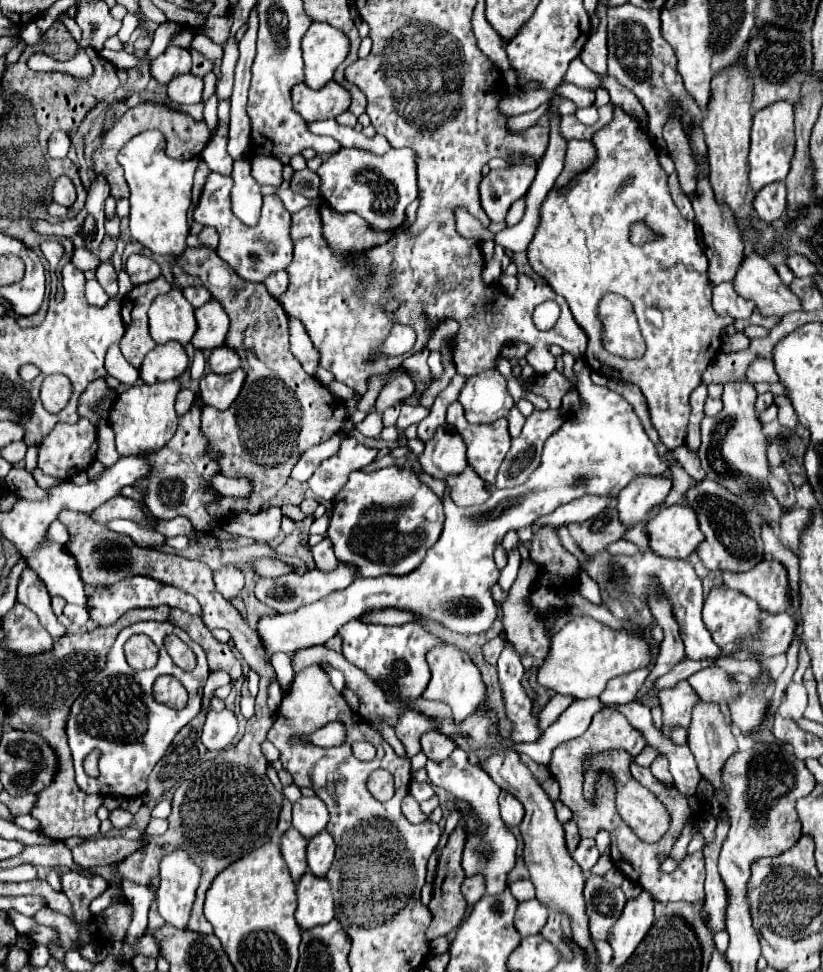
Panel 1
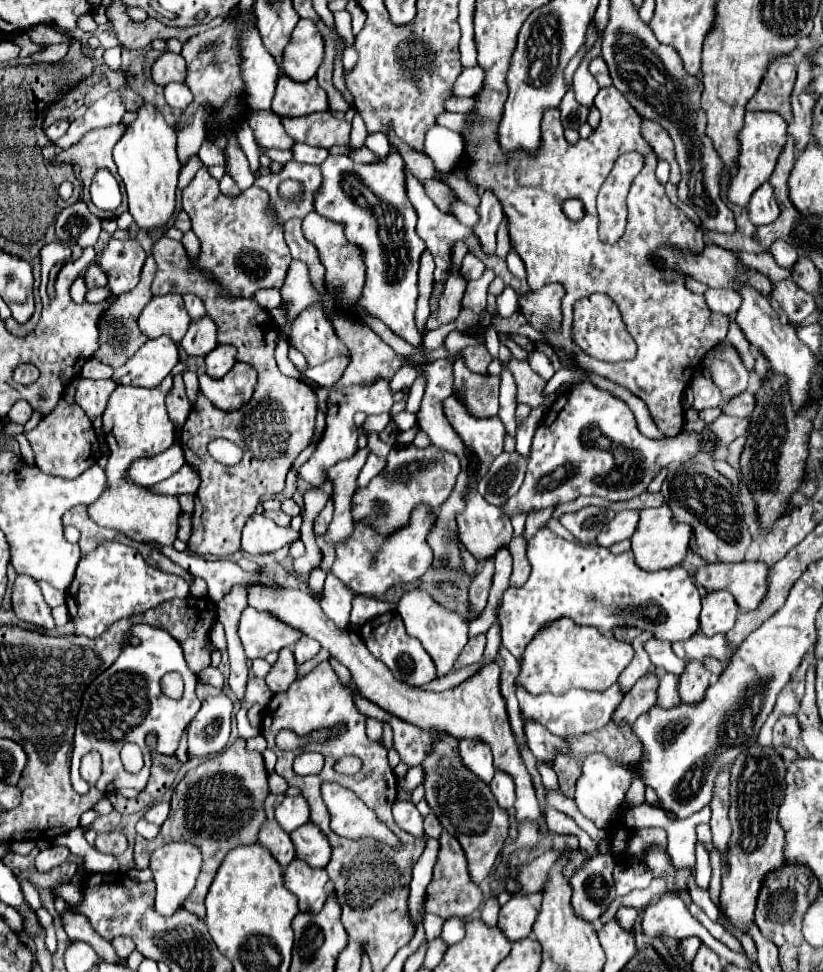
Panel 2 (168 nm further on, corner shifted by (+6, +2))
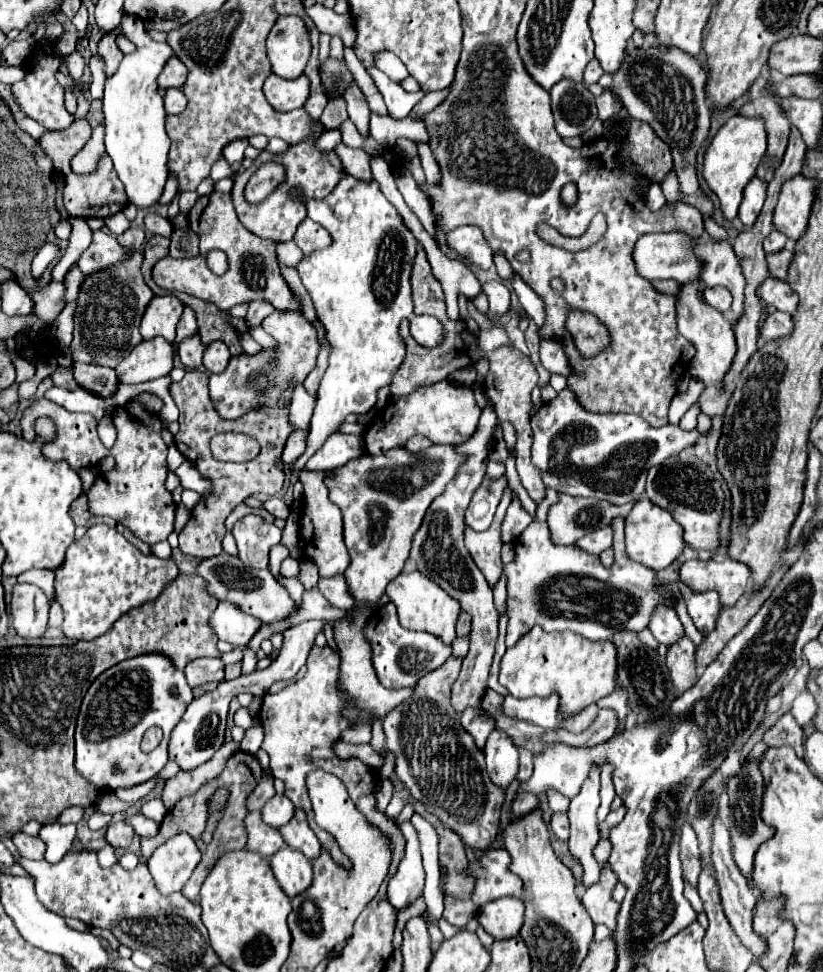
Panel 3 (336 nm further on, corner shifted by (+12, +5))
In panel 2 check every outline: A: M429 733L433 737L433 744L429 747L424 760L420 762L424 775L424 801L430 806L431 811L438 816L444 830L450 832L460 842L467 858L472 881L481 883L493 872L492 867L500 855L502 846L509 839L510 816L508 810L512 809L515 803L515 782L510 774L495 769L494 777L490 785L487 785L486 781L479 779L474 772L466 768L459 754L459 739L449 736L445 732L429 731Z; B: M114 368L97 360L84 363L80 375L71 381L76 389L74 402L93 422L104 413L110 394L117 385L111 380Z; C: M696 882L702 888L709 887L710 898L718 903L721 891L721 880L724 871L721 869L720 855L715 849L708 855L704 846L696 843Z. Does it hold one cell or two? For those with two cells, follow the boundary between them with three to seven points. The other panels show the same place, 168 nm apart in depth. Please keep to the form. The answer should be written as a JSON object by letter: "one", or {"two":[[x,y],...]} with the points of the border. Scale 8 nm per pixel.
{"A":{"two":[[489,785],[497,803],[507,811]]},"B":{"two":[[78,375],[89,378],[110,379]]},"C":{"two":[[709,855],[711,869],[709,886]]}}

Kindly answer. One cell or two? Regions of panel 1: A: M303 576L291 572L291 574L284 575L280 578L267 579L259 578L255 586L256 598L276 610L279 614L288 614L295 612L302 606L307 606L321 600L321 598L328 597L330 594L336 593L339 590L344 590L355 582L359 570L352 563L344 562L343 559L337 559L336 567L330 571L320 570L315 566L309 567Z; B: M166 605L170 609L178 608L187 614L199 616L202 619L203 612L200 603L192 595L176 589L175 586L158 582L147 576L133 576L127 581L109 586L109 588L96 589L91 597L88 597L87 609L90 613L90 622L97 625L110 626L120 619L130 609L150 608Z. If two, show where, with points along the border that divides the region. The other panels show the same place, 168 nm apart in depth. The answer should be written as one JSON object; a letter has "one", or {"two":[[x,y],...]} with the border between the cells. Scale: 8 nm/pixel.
{"A":"one","B":"one"}

